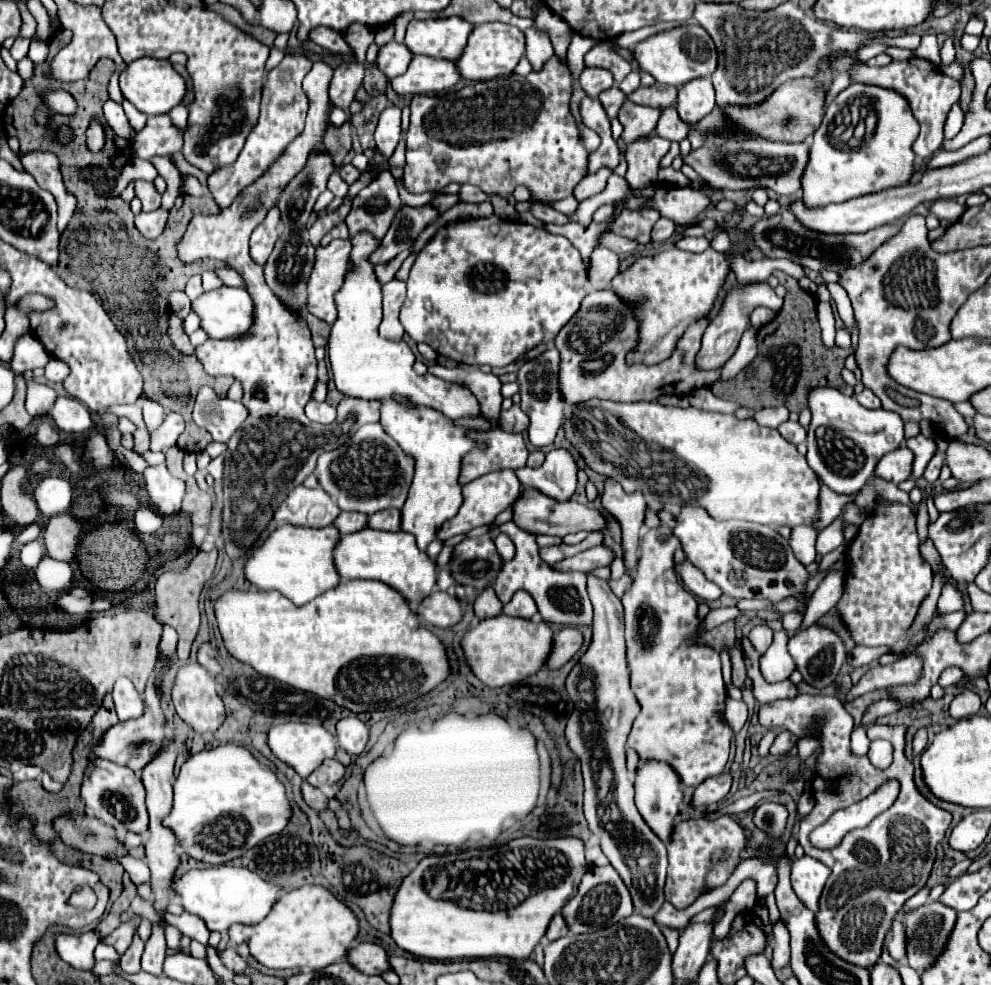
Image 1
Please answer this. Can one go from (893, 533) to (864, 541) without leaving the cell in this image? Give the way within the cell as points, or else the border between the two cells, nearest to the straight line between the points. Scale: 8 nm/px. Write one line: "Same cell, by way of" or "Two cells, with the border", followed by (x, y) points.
Same cell, by way of (878, 540)

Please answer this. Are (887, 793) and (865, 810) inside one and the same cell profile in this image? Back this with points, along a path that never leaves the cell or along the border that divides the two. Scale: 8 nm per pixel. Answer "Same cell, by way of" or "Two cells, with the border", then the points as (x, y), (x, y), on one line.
Same cell, by way of (876, 800)

